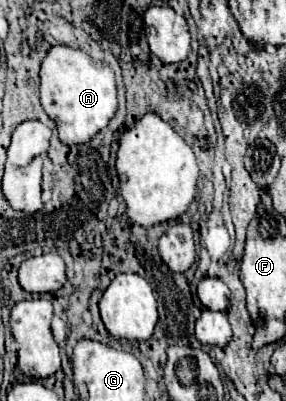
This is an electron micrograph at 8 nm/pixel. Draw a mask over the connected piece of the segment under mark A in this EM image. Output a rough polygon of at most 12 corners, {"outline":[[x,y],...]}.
{"outline":[[57,45],[41,105],[63,145],[87,143],[117,111],[115,75]]}

